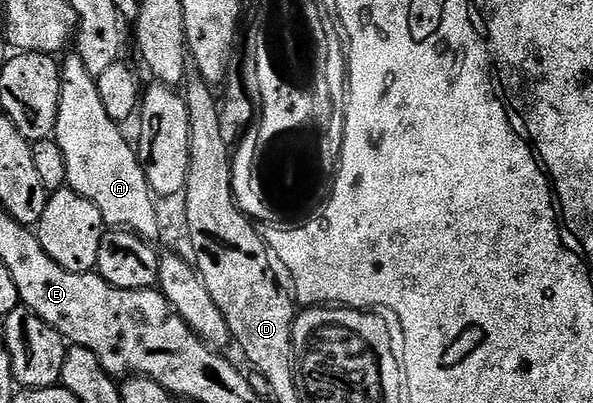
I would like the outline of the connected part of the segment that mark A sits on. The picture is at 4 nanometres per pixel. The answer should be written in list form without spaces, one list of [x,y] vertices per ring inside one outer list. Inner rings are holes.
[[[74,50],[69,51],[64,58],[60,64],[60,97],[54,138],[58,146],[62,146],[62,155],[66,157],[67,187],[82,194],[82,198],[94,202],[109,229],[134,232],[144,240],[155,241],[155,236],[160,236],[162,232],[155,214],[156,200],[151,186],[146,182],[137,149],[133,141],[131,144],[124,137],[124,132],[120,129],[123,127],[117,120],[106,114],[106,105],[98,95],[96,78],[90,74],[90,70],[86,70],[86,62],[82,62],[82,58]]]

